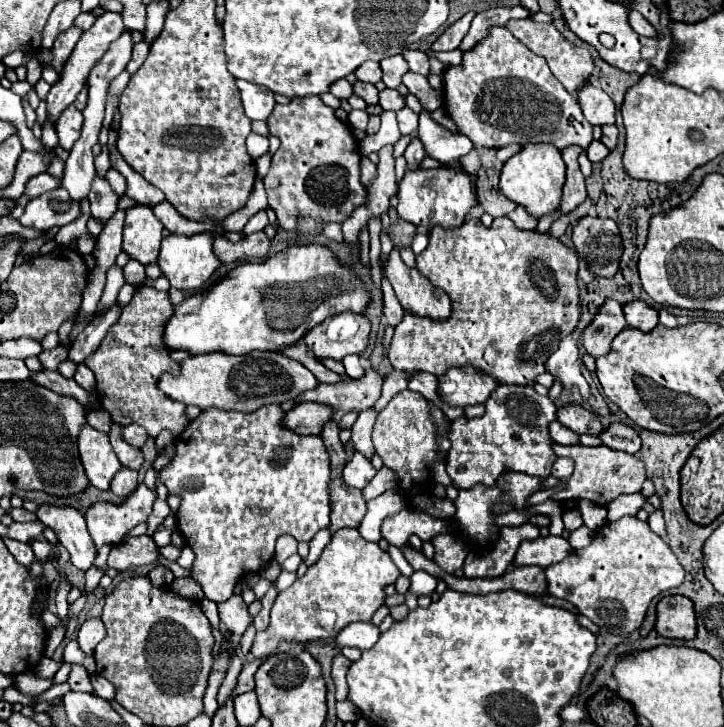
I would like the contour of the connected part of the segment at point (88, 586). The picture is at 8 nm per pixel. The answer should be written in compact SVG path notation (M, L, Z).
M89 568L87 572L85 572L85 576L87 576L87 582L85 582L85 592L91 592L97 584L99 584L99 580L101 580L101 576L103 576L105 572L103 570L99 570L99 568Z

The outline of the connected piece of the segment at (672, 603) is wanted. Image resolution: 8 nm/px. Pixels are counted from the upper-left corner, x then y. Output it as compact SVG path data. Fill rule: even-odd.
M665 596L657 604L657 634L665 638L691 640L697 634L697 618L693 602L685 596Z

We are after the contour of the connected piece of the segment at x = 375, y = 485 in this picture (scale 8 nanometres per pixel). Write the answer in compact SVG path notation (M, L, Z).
M383 466L375 474L375 478L363 488L363 496L365 496L365 500L371 500L371 498L375 498L391 488L397 488L397 474L393 470L389 470L387 466Z

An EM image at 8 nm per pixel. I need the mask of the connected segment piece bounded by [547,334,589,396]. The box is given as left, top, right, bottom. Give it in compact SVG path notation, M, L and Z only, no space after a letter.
M569 334L561 340L559 348L549 356L547 372L559 378L563 382L563 388L571 388L571 384L577 384L579 392L583 392L583 396L589 396L589 384L583 378L577 360L579 360L577 340L573 338L573 334Z

